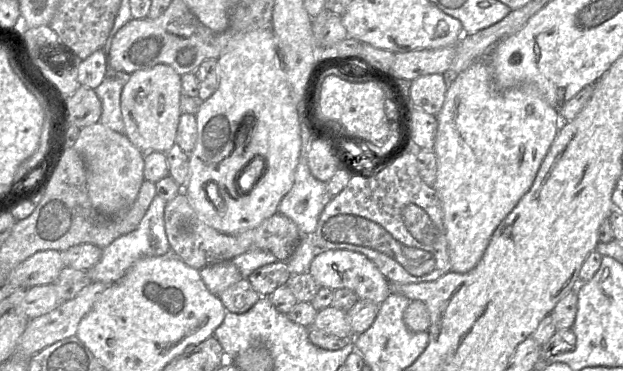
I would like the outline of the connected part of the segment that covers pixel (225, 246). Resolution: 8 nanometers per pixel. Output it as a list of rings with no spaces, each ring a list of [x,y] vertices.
[[[183,191],[167,202],[164,222],[171,251],[188,266],[199,270],[217,262],[231,261],[236,256],[251,250],[269,251],[279,261],[286,262],[303,236],[294,221],[278,212],[253,229],[237,234],[219,232],[199,219]]]

